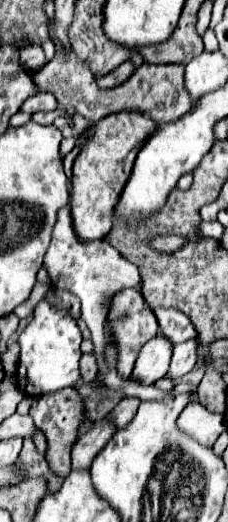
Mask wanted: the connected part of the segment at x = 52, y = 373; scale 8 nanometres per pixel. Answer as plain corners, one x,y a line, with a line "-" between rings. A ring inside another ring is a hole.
45,299
35,307
31,323
19,337
21,359
17,365
17,385
29,395
37,397
43,393
53,393
65,387
75,387
81,379
79,359
81,359
81,331
77,321
63,309
49,305

